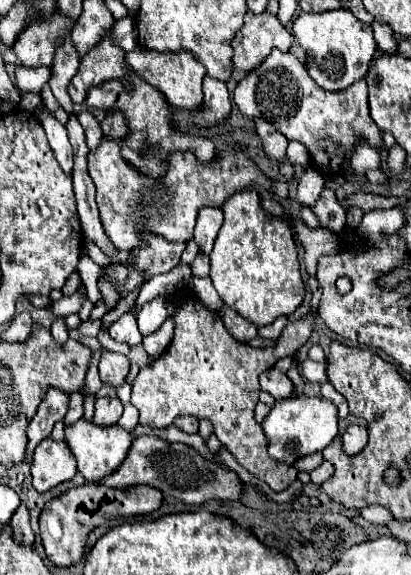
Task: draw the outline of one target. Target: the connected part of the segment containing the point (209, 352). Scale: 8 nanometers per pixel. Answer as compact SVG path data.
M182 290L182 304L170 316L174 320L174 338L166 352L152 364L142 368L132 384L132 404L140 412L140 424L150 428L168 428L180 416L208 418L214 424L218 440L250 474L268 484L274 492L286 490L298 470L274 462L266 452L266 438L260 424L254 420L254 406L258 402L258 376L272 368L278 358L292 356L302 346L310 332L314 312L308 320L290 322L276 344L270 348L252 348L238 342L226 328L218 312L206 308L192 290Z

